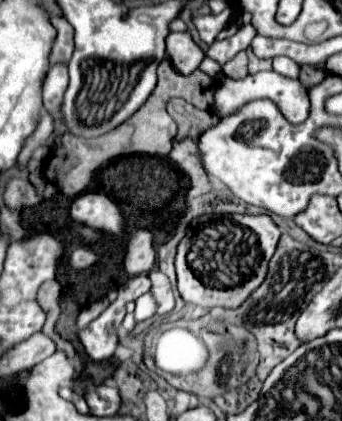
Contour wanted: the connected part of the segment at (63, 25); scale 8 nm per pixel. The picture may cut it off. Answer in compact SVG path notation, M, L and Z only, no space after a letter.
M53 18L51 22L57 28L57 42L53 44L53 50L51 50L51 62L55 64L55 62L63 62L63 60L71 58L71 52L73 52L73 28L63 18Z

